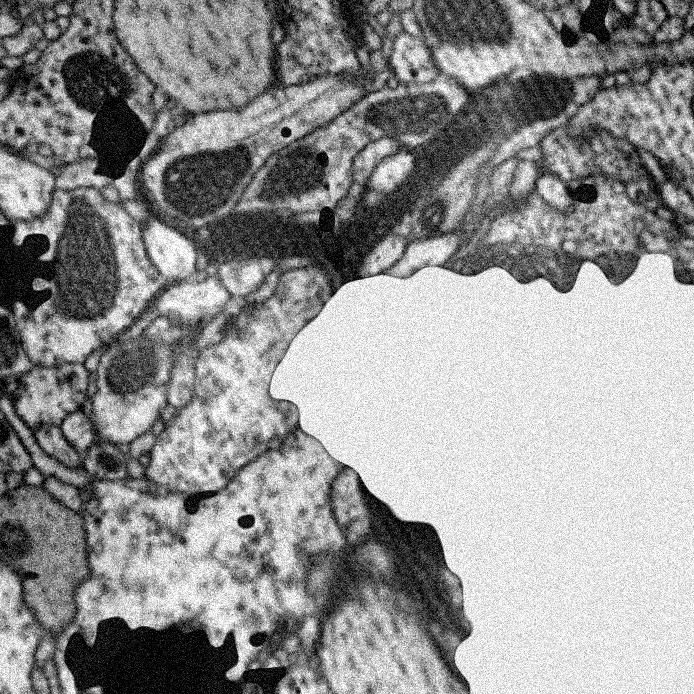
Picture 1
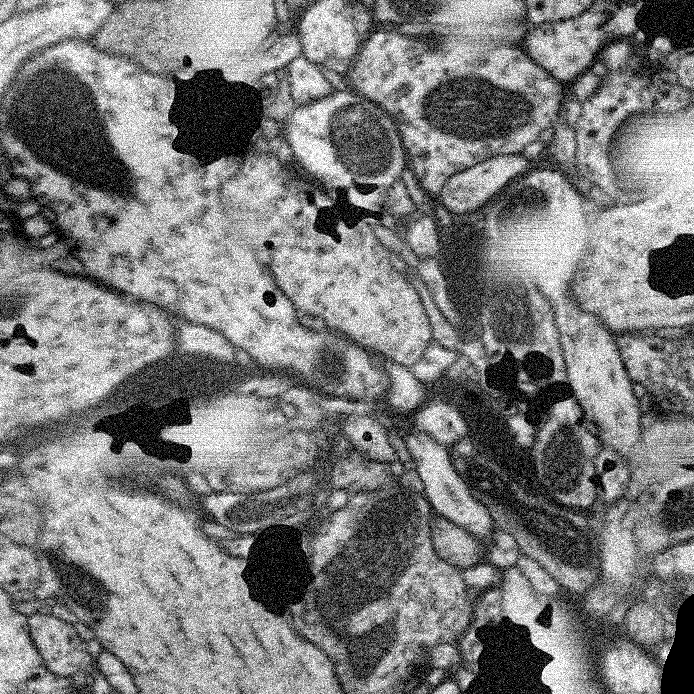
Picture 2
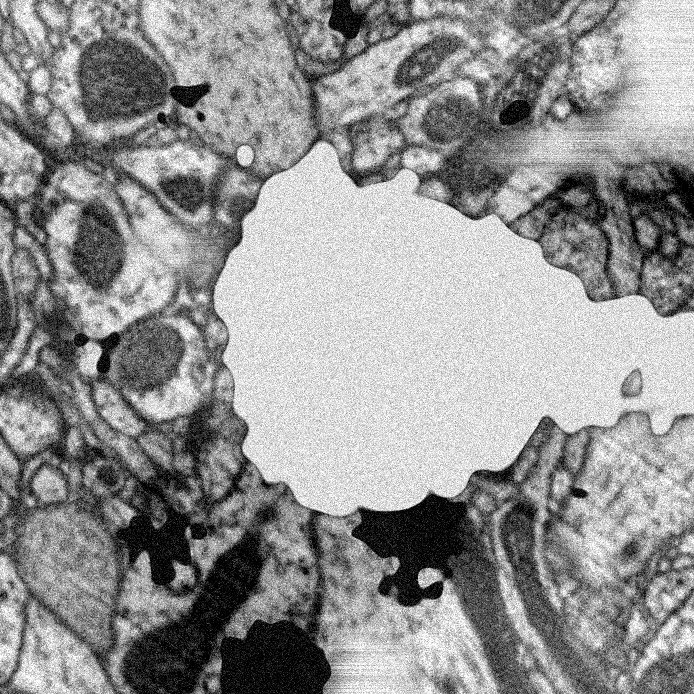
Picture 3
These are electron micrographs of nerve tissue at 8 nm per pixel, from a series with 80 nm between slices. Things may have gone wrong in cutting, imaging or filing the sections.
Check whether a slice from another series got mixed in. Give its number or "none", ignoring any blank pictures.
none

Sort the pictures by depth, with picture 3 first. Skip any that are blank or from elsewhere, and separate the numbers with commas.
3, 2, 1

